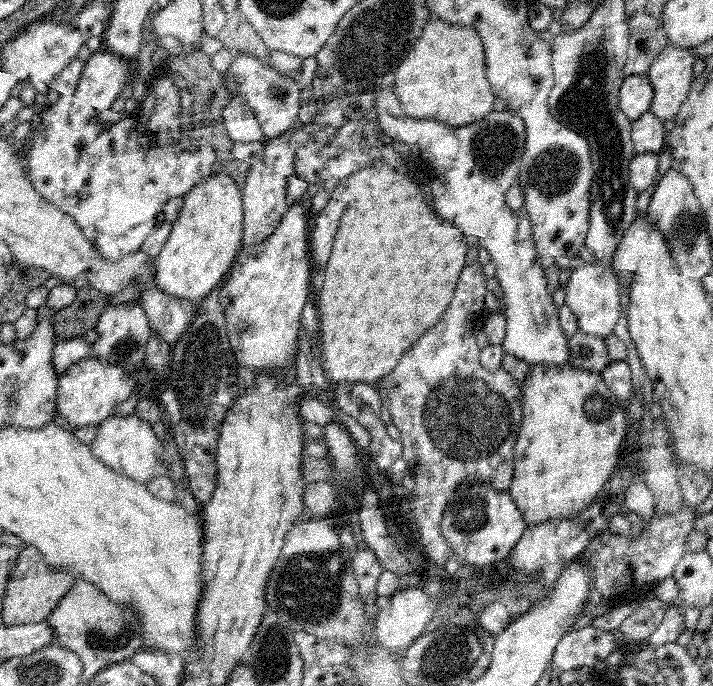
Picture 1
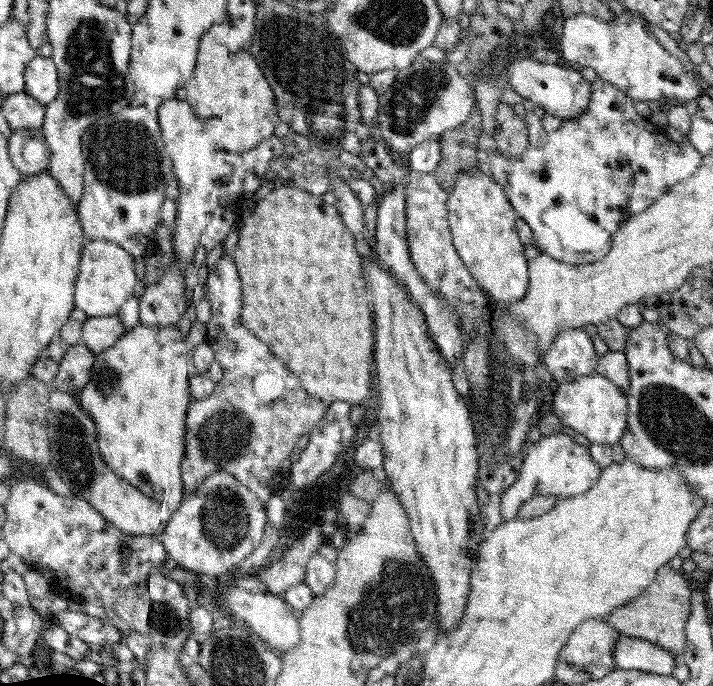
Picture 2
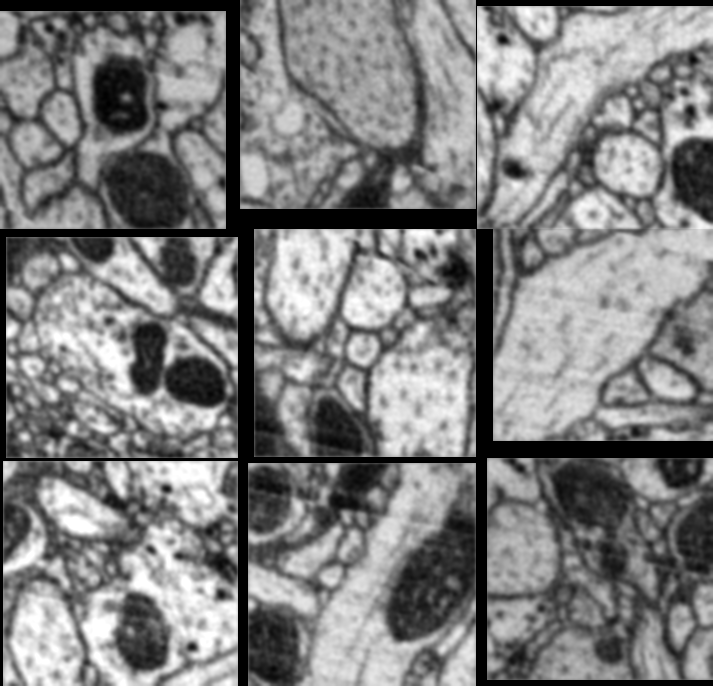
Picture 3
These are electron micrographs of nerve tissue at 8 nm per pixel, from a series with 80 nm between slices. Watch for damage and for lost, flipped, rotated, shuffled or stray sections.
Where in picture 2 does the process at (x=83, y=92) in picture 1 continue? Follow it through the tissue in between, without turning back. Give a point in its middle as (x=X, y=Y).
(x=559, y=92)

